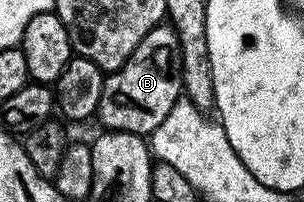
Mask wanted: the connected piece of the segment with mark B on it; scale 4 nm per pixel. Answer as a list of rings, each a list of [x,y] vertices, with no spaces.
[[[162,22],[150,30],[147,38],[143,38],[143,42],[135,46],[131,58],[127,58],[125,65],[106,75],[96,114],[96,119],[101,120],[100,127],[111,132],[130,132],[142,138],[148,137],[163,122],[167,114],[171,113],[176,100],[183,96],[180,51],[181,43],[177,31],[168,23]]]

